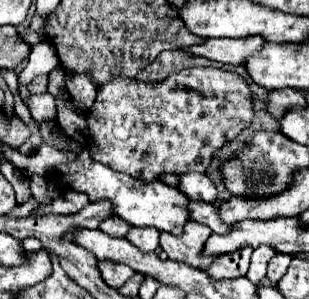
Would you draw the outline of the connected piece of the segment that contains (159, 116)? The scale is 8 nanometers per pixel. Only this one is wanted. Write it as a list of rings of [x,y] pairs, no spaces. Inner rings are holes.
[[[187,68],[157,84],[115,78],[99,88],[93,108],[85,114],[93,140],[97,142],[97,152],[91,150],[91,154],[97,162],[145,182],[165,172],[177,176],[185,172],[205,172],[213,152],[231,142],[253,118],[253,104],[247,94],[249,84],[243,78],[219,68]]]

